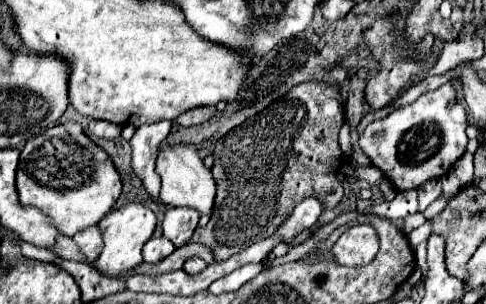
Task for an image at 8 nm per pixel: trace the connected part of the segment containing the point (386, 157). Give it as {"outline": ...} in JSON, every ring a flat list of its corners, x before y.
{"outline":[[443,84,433,92,421,94,411,106,397,108,387,118,371,122,359,136,359,146,395,190,419,188,431,178,443,178,463,156,469,142,465,134,469,122,465,106,459,102,455,106,449,104,455,98,455,88,451,84]]}

